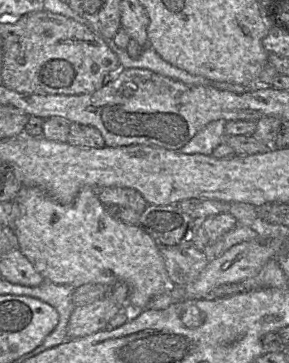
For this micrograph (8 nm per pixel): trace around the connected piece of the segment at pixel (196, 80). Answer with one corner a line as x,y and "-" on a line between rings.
113,39
105,40
110,49
117,55
122,68
148,69
159,75
178,80
188,85
212,86
219,90
234,93
246,93
256,86
243,86
236,83
213,81
203,76
192,75
165,61
149,45
143,47
141,55
137,59
131,58
125,49
116,46

